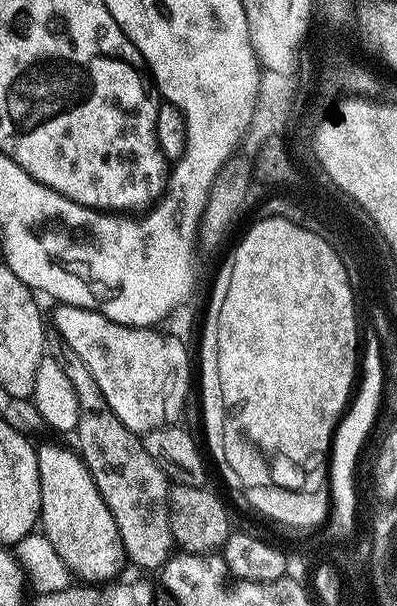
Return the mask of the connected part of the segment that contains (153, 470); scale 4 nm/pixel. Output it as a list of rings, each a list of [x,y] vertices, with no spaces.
[[[65,351],[63,355],[59,357],[60,365],[66,373],[66,378],[70,378],[70,382],[74,386],[74,394],[78,394],[78,426],[74,439],[80,443],[78,451],[98,486],[98,494],[102,494],[110,514],[114,516],[127,563],[133,564],[136,568],[163,569],[165,562],[174,555],[170,510],[168,509],[169,478],[160,469],[158,462],[154,462],[154,458],[150,458],[150,454],[146,454],[143,439],[127,428],[118,418],[118,414],[114,414],[114,410],[110,410],[102,390],[98,390],[98,382],[94,382],[94,374],[90,374],[90,370],[86,370],[86,362],[82,362],[82,358],[78,358],[73,352]]]

